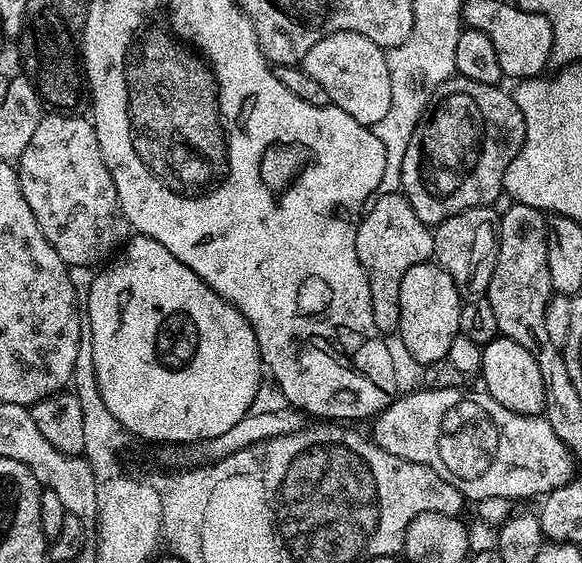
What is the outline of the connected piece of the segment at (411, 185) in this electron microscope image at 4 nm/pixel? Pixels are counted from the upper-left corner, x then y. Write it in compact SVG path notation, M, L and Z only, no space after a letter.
M453 76L431 91L432 98L430 94L430 101L423 111L420 123L410 136L410 144L406 144L406 156L402 156L400 173L400 190L407 198L410 208L418 212L418 220L430 228L439 226L463 210L475 206L492 206L495 198L504 190L506 168L524 146L524 117L515 97L498 87L490 82Z

